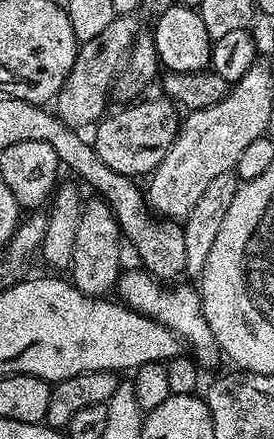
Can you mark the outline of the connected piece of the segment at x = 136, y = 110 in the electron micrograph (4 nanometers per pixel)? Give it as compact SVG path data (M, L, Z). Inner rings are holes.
M140 99L135 102L140 104L123 106L120 112L112 111L94 125L95 153L97 158L101 158L101 162L105 162L105 166L109 166L109 170L117 170L117 174L125 174L132 178L140 178L139 176L147 178L161 162L161 158L165 158L169 146L175 140L175 135L179 133L181 116L176 105L170 100L158 99Z

